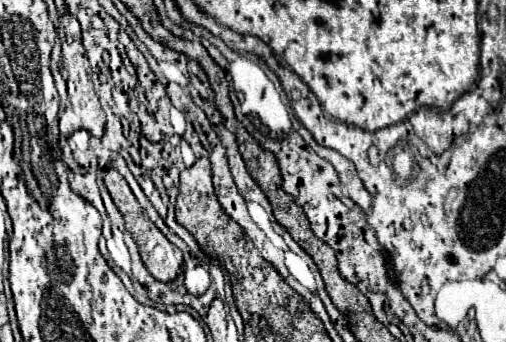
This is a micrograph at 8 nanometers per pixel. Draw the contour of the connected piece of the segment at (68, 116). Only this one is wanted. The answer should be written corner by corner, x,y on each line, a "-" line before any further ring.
86,52
85,56
63,56
61,76
69,90
69,106
59,118
61,134
69,136
71,132
85,128
95,138
101,138
105,134
105,112
93,90

